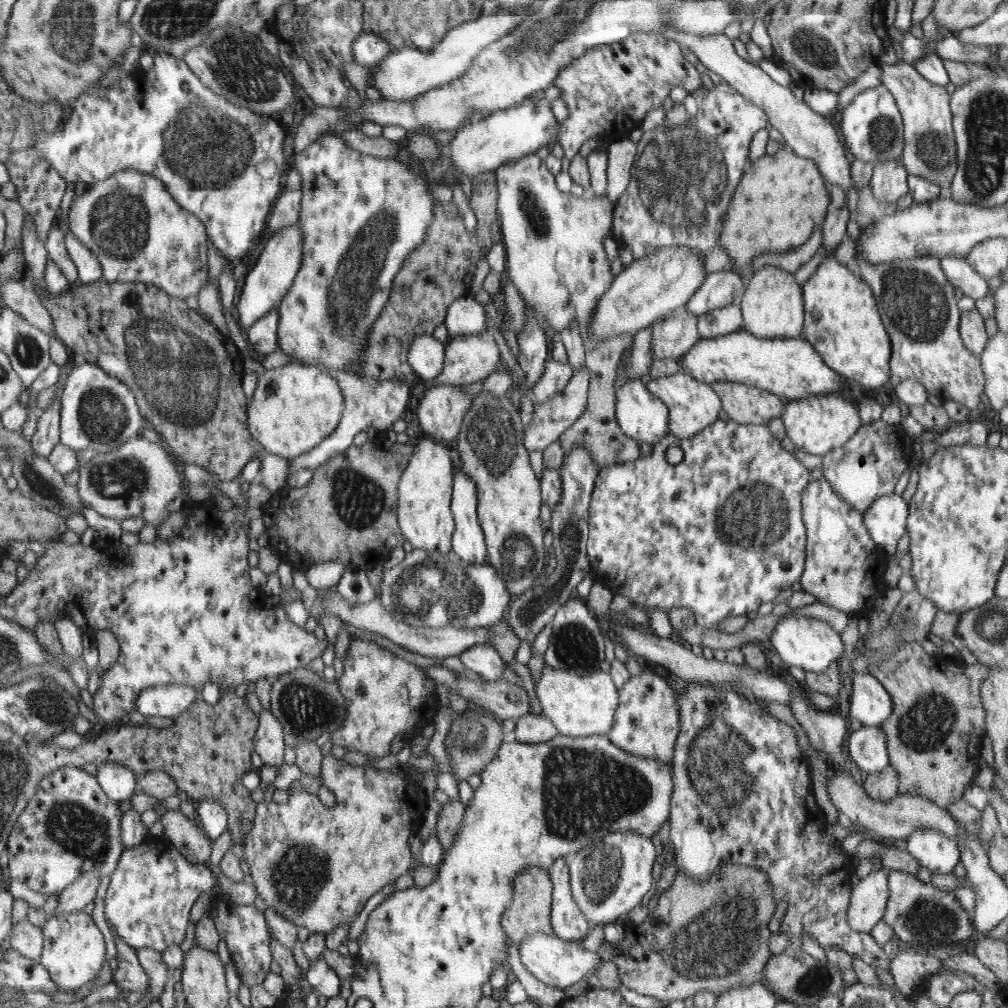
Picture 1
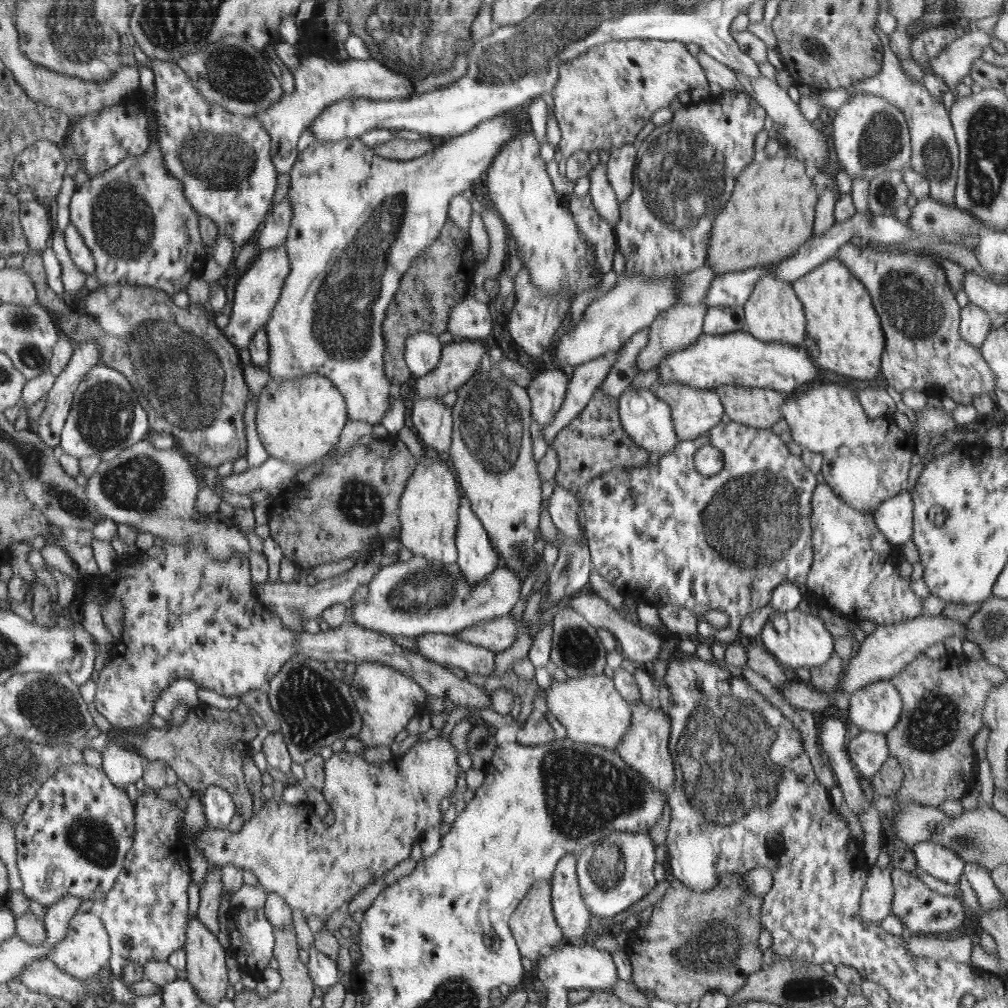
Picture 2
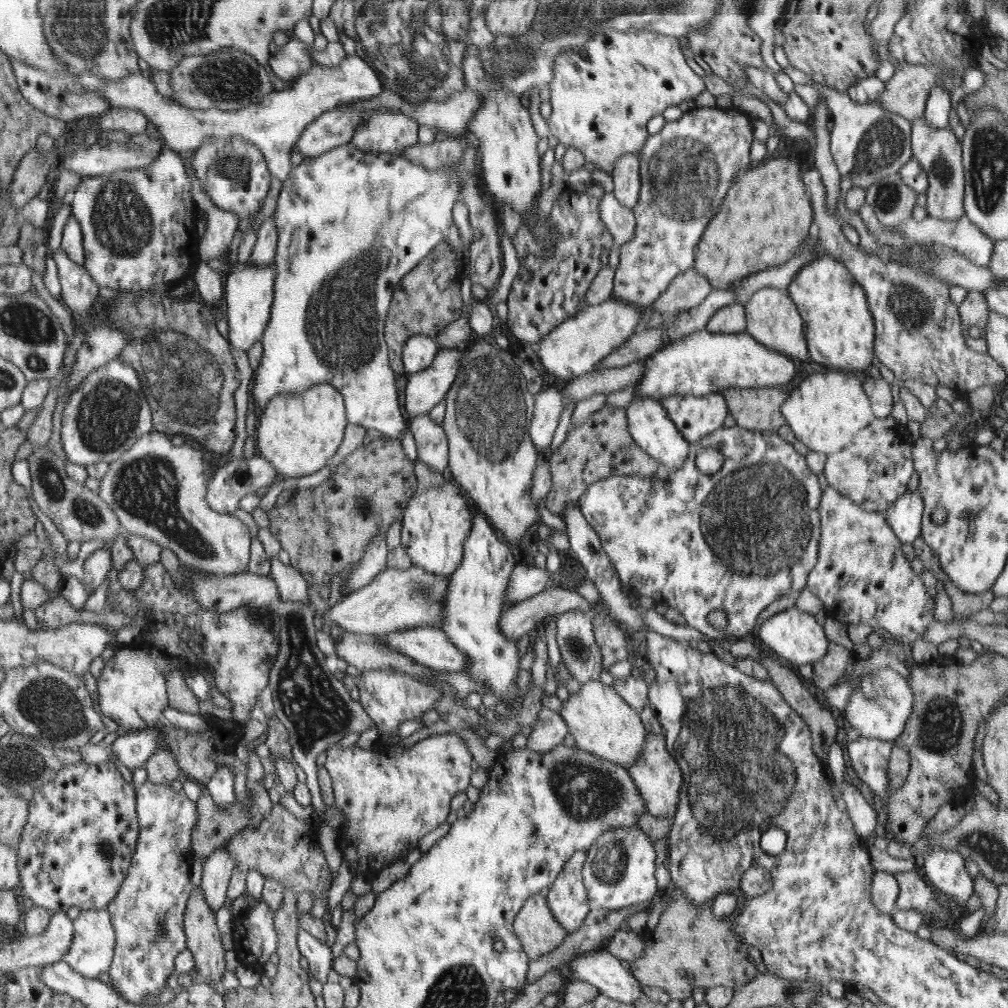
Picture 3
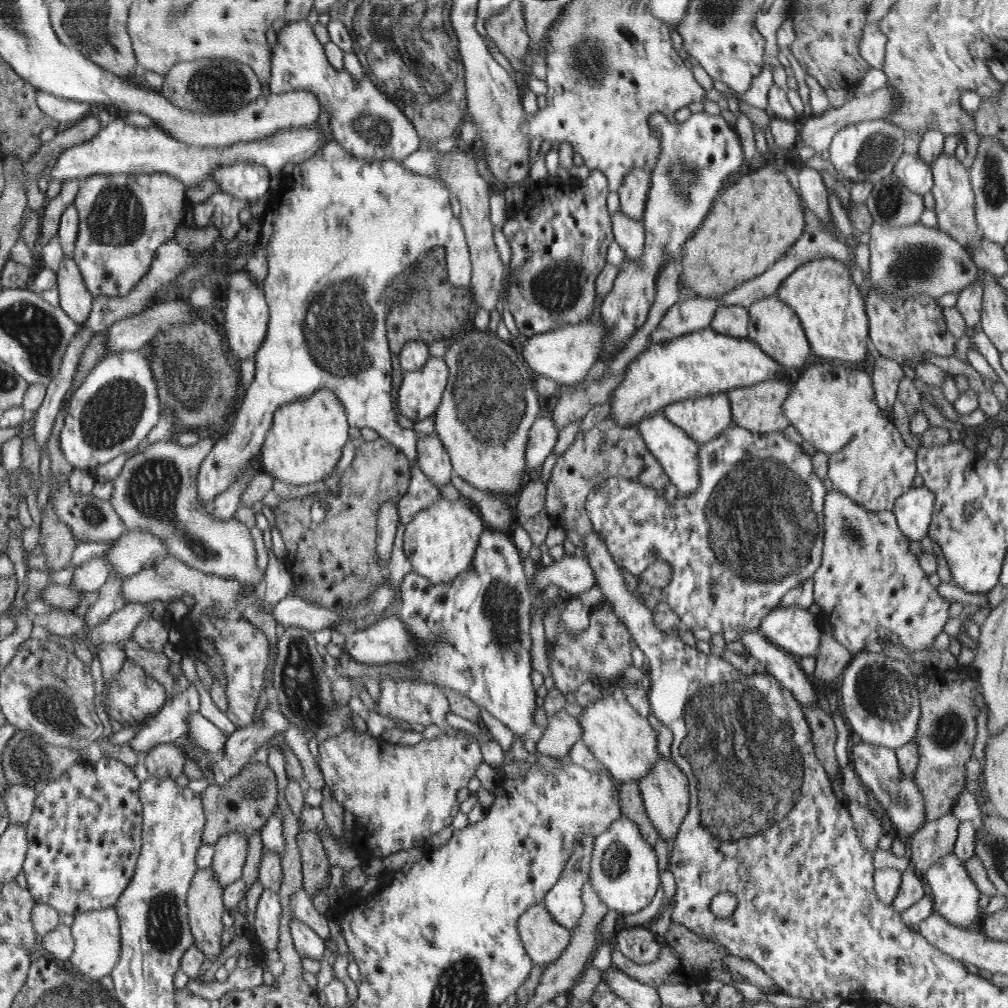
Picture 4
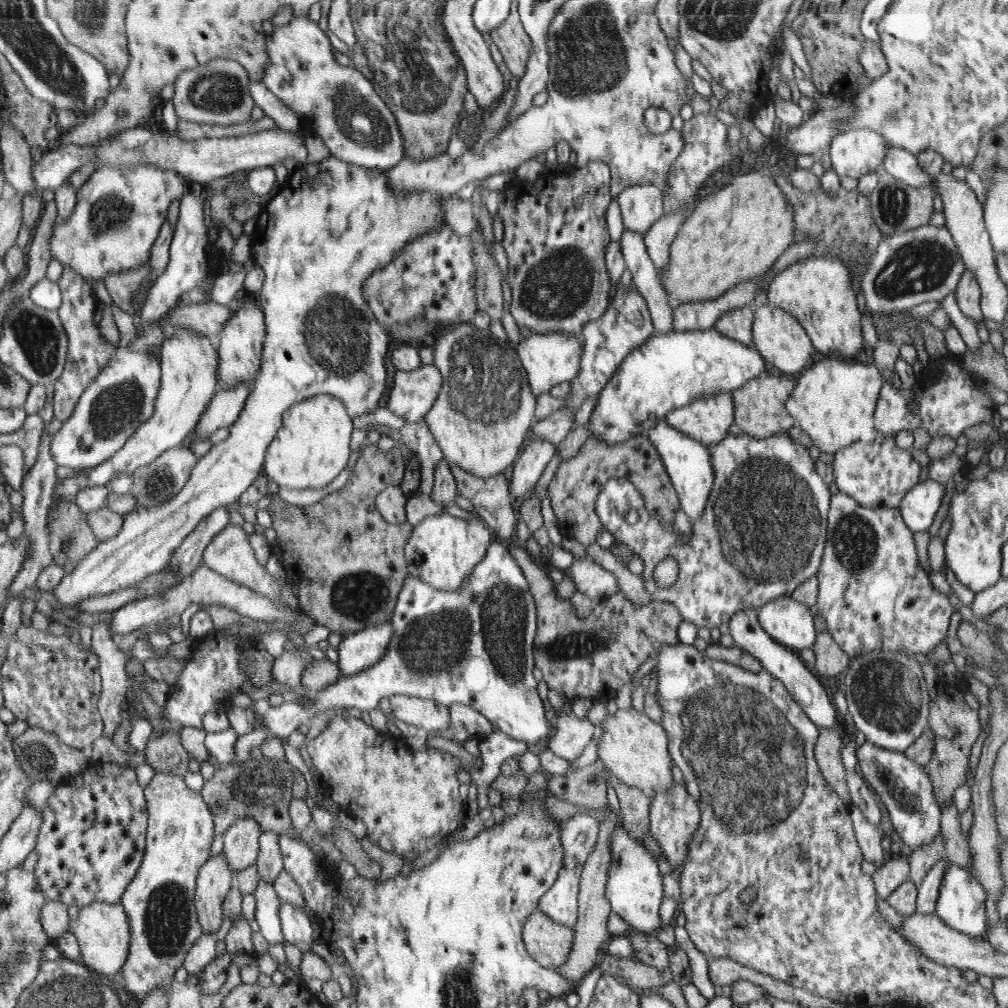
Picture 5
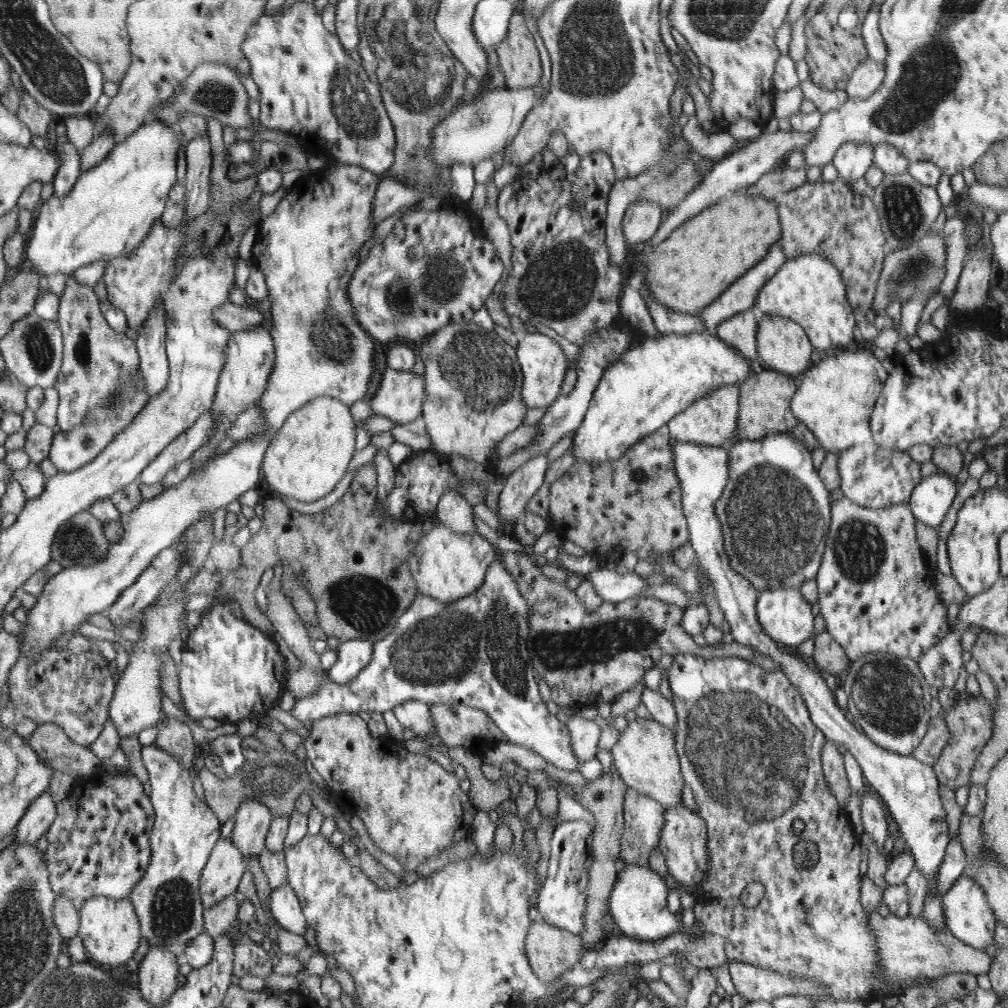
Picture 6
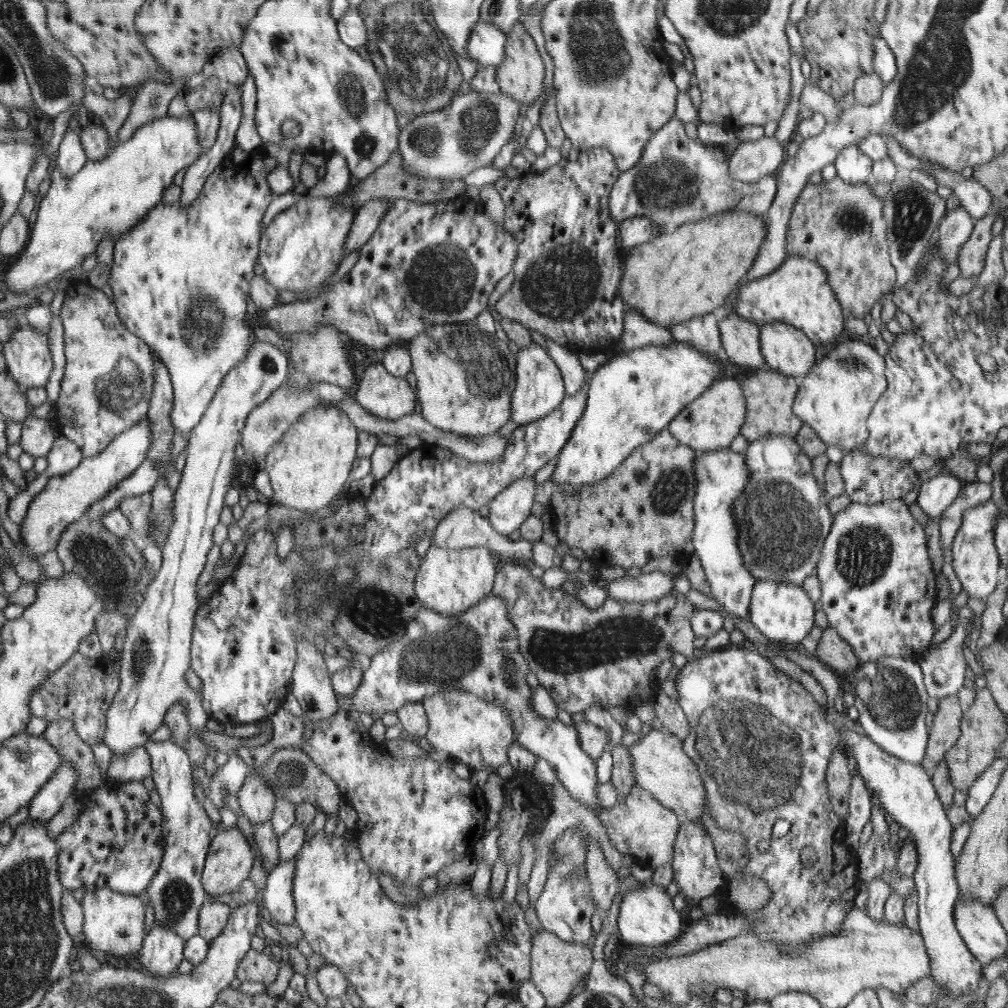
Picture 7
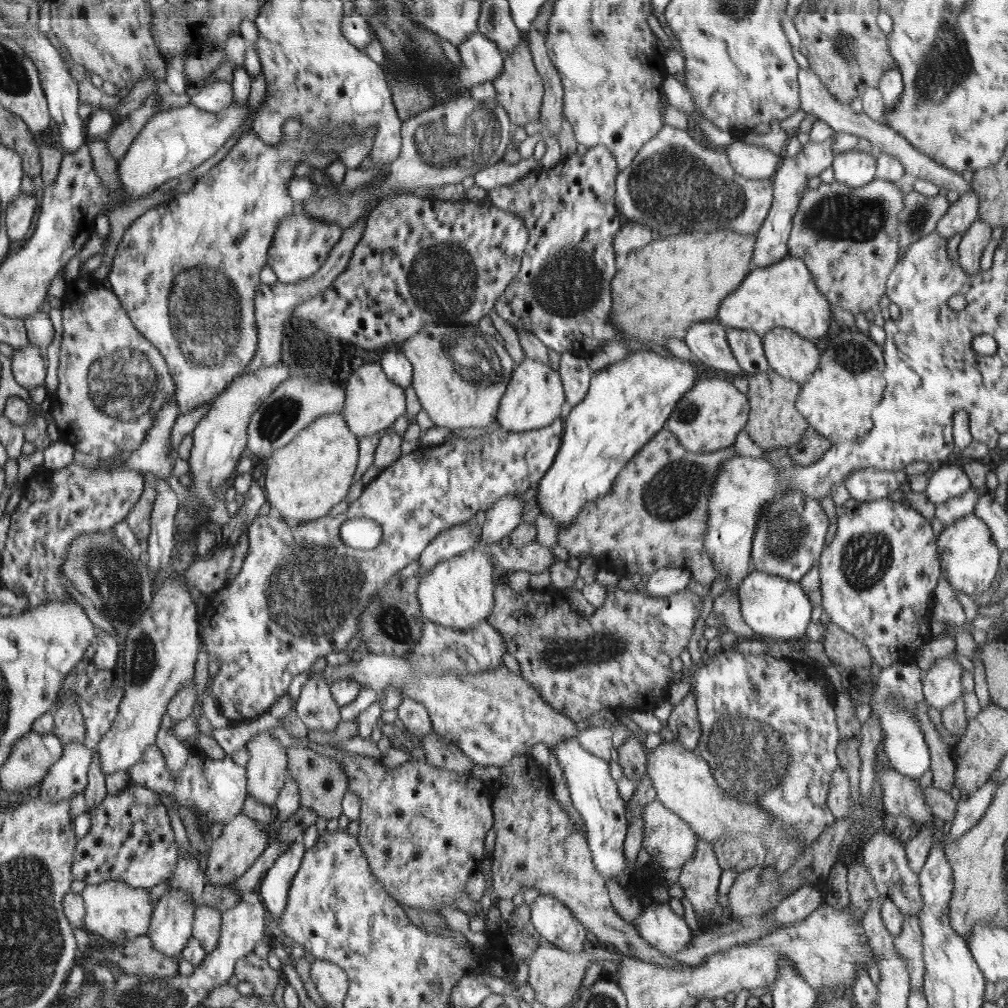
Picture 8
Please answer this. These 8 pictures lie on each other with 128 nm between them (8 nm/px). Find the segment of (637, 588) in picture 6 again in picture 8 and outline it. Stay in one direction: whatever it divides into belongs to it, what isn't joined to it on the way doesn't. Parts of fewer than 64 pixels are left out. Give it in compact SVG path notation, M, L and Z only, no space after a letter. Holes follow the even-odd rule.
M662 567L650 575L646 585L640 585L638 590L652 597L668 597L675 593L688 590L693 575L691 571L680 567Z

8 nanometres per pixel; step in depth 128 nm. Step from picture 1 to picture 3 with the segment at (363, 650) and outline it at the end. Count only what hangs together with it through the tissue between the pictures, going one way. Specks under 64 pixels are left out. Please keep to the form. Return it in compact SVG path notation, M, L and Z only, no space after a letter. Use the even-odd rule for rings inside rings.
M372 670L358 673L360 700L359 703L375 722L380 733L388 733L400 726L404 720L421 718L424 712L434 709L434 702L442 698L444 692L440 688L416 680L402 672L392 673L388 670Z

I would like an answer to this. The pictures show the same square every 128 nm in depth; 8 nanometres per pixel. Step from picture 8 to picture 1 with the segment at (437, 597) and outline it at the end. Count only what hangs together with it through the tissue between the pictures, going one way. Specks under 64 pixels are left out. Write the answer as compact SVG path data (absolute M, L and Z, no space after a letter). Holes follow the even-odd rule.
M420 438L411 464L407 465L399 480L398 524L404 538L415 549L427 552L438 551L442 555L451 552L452 536L455 533L455 518L451 511L452 476L454 466L448 450L432 438Z

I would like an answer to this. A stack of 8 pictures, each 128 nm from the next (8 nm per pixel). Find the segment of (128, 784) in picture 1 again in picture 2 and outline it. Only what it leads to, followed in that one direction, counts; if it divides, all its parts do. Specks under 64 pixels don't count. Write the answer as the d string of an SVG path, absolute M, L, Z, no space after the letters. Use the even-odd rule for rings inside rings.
M110 741L101 755L101 766L116 786L125 787L143 778L146 760L134 747Z

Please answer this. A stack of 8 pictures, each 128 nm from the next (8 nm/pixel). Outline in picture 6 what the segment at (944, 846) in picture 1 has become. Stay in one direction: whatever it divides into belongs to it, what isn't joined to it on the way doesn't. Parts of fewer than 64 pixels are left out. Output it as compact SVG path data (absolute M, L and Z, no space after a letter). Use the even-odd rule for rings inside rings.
M964 874L955 880L952 888L943 894L943 911L948 931L962 943L980 951L986 951L994 943L995 914L988 904L983 888L970 876Z

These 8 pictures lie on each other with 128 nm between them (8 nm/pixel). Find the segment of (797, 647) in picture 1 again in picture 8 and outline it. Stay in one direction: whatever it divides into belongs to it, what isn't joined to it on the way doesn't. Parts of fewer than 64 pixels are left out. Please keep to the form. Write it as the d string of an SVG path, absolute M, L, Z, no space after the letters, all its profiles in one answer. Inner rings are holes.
M750 567L742 585L738 600L743 619L758 636L776 641L805 640L806 626L812 620L812 604L799 582Z

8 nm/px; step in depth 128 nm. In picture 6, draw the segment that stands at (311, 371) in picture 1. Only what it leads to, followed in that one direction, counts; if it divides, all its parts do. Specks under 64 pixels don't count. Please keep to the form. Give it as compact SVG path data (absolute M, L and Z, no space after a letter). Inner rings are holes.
M320 396L287 416L263 458L264 479L271 493L310 503L324 498L336 488L356 452L355 420L350 411L351 407L343 401Z

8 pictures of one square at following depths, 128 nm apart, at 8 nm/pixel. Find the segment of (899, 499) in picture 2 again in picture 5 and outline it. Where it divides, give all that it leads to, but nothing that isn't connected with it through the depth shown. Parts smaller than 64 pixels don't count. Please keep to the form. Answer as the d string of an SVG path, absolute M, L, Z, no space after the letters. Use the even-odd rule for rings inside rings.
M920 481L900 502L900 514L908 530L913 534L928 531L946 500L947 494L940 482Z

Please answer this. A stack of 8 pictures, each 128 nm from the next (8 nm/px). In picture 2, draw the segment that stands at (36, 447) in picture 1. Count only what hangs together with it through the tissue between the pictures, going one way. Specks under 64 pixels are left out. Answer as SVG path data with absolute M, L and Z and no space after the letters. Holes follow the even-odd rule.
M96 340L75 345L71 359L64 367L64 370L58 375L58 378L55 378L55 383L48 391L46 407L37 421L39 425L38 429L36 429L36 434L45 445L54 447L61 441L61 430L69 415L74 391L78 388L81 381L84 380L86 373L91 371L91 367L96 366L98 363L101 363L101 350Z

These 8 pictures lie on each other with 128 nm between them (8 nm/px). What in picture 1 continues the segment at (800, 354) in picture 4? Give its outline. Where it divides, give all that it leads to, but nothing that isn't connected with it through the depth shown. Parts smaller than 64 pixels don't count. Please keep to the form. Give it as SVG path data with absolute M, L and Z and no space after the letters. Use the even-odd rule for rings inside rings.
M764 266L756 270L748 286L739 297L738 303L744 315L746 330L757 337L769 339L801 337L805 312L803 309L802 289L794 273L786 272L778 266Z

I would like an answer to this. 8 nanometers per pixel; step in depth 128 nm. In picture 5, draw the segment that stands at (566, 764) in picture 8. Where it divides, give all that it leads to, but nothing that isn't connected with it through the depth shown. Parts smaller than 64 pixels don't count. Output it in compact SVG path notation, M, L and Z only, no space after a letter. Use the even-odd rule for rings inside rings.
M500 540L488 547L487 554L469 575L468 581L456 592L444 592L409 575L399 593L399 603L391 618L392 636L384 656L371 667L353 674L340 676L336 682L325 686L304 701L286 699L279 706L270 707L260 718L256 730L237 736L235 757L228 765L250 759L252 748L261 748L268 738L284 739L296 730L305 728L315 714L329 708L358 708L361 711L378 709L382 698L391 695L408 695L439 701L440 704L464 704L483 714L498 730L510 739L536 745L550 743L554 730L544 716L534 680L534 634L536 634L536 608L522 569L516 564L508 544Z

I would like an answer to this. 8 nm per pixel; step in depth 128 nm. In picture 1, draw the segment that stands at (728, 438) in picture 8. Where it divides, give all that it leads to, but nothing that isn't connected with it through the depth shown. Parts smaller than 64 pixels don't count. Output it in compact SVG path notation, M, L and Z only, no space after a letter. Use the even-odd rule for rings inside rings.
M678 372L670 376L646 379L647 388L655 393L670 409L670 433L674 436L692 438L706 427L718 420L720 400L718 393L709 384L698 381L686 372Z

